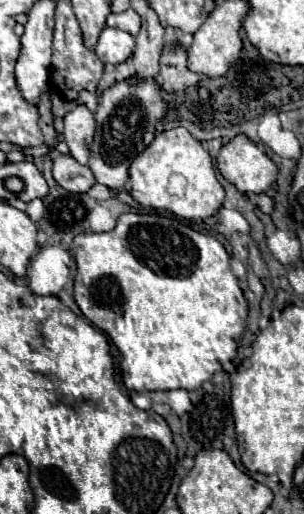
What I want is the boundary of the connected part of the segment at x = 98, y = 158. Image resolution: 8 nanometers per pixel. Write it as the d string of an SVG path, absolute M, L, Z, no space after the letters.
M128 77L124 81L116 81L110 85L98 103L96 117L96 135L90 145L90 163L94 177L98 183L110 187L110 189L122 189L130 175L128 167L130 161L138 155L138 149L146 149L150 141L156 135L156 125L162 121L162 117L168 113L168 103L164 101L158 83L150 79L138 81L136 77Z

